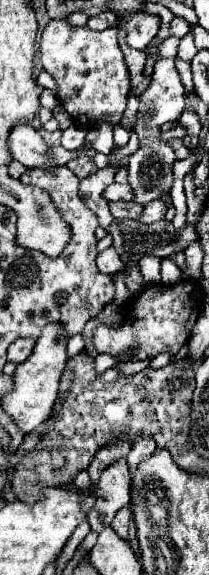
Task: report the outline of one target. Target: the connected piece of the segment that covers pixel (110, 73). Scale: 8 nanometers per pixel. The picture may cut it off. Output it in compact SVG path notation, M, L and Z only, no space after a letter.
M52 20L42 32L40 60L46 72L56 78L58 100L76 124L92 128L98 122L118 124L122 120L130 92L130 74L118 46L116 28L96 32L72 26L68 20Z

